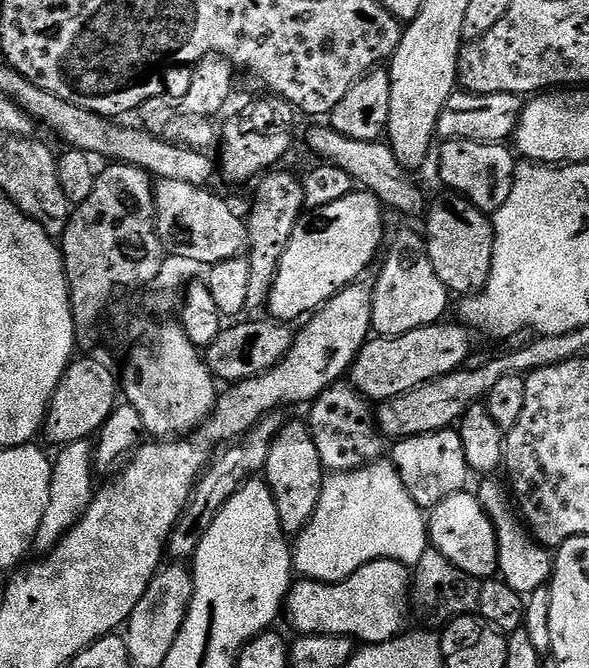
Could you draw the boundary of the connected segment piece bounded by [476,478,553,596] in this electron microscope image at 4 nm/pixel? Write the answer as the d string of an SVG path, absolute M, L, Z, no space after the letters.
M486 478L476 495L479 504L486 510L495 528L496 541L499 544L499 575L505 584L511 586L521 596L529 596L540 587L545 587L551 579L552 558L549 551L535 537L532 537L517 511L513 508L507 489L504 489L494 480Z

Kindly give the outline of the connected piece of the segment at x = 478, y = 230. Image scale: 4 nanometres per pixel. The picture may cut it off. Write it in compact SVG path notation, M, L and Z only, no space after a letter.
M444 194L426 208L428 221L422 227L426 237L430 263L434 266L434 274L442 278L449 293L463 298L481 292L490 278L492 259L494 258L494 242L496 232L492 229L492 221L478 206L474 206L465 196Z

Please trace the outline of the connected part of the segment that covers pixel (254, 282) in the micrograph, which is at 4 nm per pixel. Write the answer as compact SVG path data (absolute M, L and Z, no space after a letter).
M272 170L267 174L261 175L259 177L258 183L260 185L256 188L256 193L252 196L252 209L249 212L246 212L246 223L248 226L248 247L246 249L246 255L248 261L250 262L250 287L248 287L248 291L246 293L246 309L254 310L254 308L263 309L265 307L268 295L272 293L272 287L274 286L274 282L276 281L276 275L278 274L278 266L282 262L282 254L286 254L286 246L290 242L290 238L294 234L294 226L298 223L301 216L304 215L306 209L304 207L304 199L302 198L302 179L299 175L295 176L292 172L276 172L280 170Z

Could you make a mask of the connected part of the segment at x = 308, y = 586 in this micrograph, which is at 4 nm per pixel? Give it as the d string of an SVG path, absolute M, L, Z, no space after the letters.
M392 559L372 560L341 581L320 581L307 578L295 581L285 600L284 614L294 632L305 636L334 634L348 636L363 645L390 641L405 631L406 616L410 614L411 573L409 567Z

